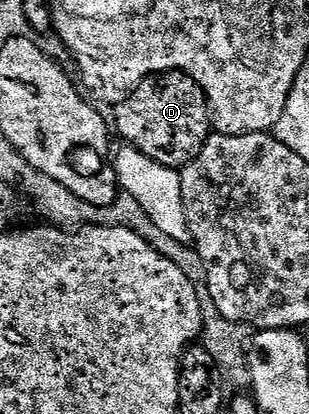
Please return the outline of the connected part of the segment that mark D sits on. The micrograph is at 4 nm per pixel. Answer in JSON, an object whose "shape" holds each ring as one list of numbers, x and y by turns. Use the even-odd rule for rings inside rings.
{"shape":[[181,71,151,75,122,103,116,104,115,131,128,146,139,149,151,161,180,169,199,157,205,148,203,135,211,134,209,102,200,85]]}

